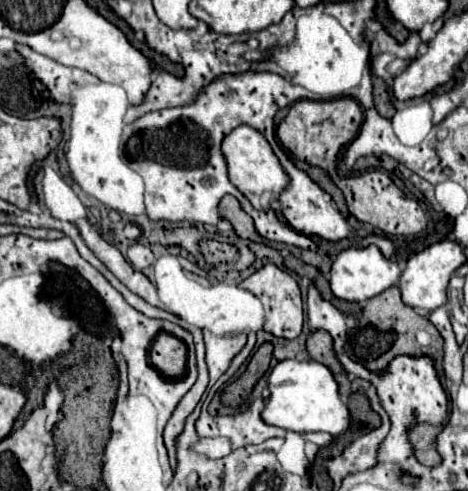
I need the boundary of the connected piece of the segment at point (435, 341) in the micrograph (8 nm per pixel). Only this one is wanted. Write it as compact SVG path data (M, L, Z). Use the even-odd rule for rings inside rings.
M393 286L381 292L379 296L373 296L371 300L367 300L359 318L359 326L357 330L353 330L349 338L347 352L351 358L361 362L369 372L375 372L375 374L383 374L389 362L399 354L431 356L431 360L435 360L435 368L441 368L443 338L425 316L419 316L413 308L401 302L401 292L399 288Z

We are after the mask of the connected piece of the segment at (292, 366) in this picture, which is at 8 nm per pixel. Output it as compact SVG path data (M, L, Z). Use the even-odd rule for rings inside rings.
M281 360L269 372L269 398L261 412L263 422L291 432L327 432L339 436L349 426L347 404L339 398L337 382L325 364L315 360Z

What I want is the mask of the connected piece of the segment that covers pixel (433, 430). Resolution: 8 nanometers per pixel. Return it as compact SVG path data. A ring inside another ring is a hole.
M415 424L407 436L413 446L413 454L423 466L437 466L441 462L441 456L435 450L435 436L441 432L441 426L431 424Z

